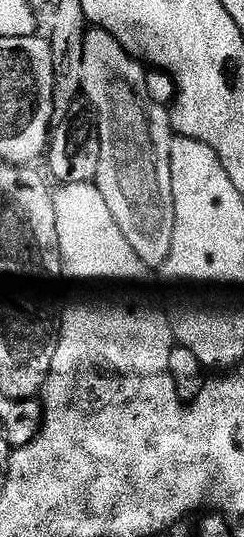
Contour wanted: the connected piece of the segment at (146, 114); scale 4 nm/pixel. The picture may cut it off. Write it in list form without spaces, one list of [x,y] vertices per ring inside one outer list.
[[[90,28],[83,43],[81,63],[81,93],[88,101],[97,122],[99,135],[99,171],[95,178],[98,191],[107,202],[123,239],[131,243],[135,255],[147,267],[160,267],[165,264],[165,256],[171,247],[171,235],[175,235],[175,199],[171,191],[171,143],[175,133],[171,128],[171,117],[149,94],[145,82],[142,62],[128,53],[106,29]]]

